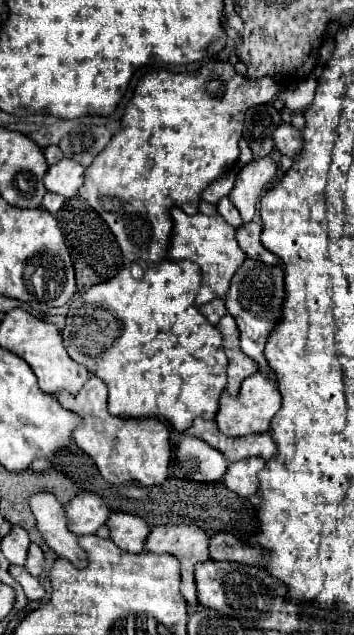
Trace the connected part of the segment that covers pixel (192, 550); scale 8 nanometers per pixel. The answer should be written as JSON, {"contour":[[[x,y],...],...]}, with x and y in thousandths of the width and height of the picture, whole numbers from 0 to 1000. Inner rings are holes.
{"contour":[[[534,825],[432,828],[415,844],[410,866],[438,872],[483,872],[506,882],[511,935],[540,957],[556,954],[548,894],[556,885],[590,882],[590,844],[568,831]]]}

